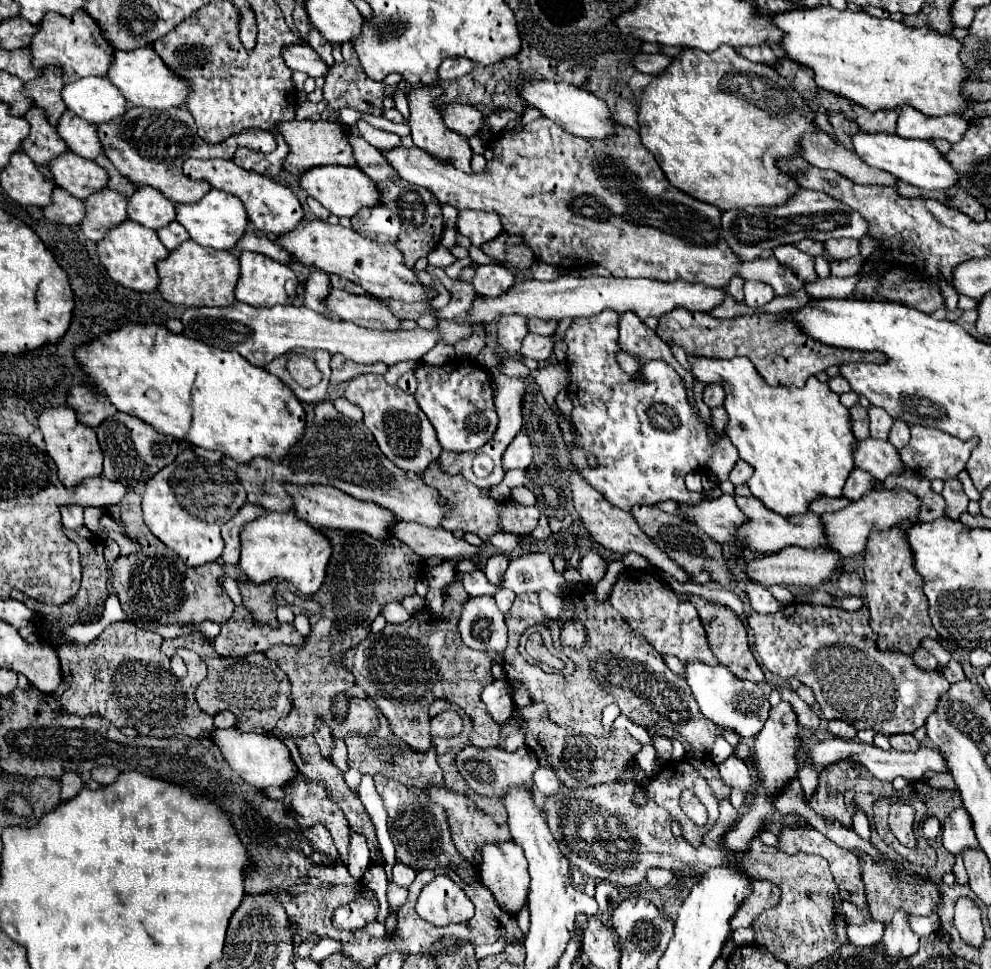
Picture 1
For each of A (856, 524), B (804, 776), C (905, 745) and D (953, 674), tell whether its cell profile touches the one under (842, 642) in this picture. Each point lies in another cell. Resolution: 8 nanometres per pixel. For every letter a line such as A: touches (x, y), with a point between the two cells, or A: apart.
A: apart
B: apart
C: touches (900, 733)
D: touches (945, 677)

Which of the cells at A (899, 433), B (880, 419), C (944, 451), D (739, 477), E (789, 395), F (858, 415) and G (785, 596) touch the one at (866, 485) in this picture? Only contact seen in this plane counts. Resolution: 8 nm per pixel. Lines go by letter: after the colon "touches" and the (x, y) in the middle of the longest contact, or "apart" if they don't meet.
A: apart
B: apart
C: apart
D: apart
E: touches (846, 479)
F: apart
G: apart

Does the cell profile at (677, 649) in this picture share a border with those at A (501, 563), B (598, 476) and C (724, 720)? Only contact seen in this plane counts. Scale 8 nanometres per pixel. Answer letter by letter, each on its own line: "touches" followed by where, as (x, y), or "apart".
A: apart
B: apart
C: touches (702, 663)

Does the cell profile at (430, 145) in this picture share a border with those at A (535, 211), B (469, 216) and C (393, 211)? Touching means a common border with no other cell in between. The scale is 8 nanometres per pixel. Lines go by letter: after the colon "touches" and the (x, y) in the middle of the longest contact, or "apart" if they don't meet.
A: touches (442, 162)
B: apart
C: apart

